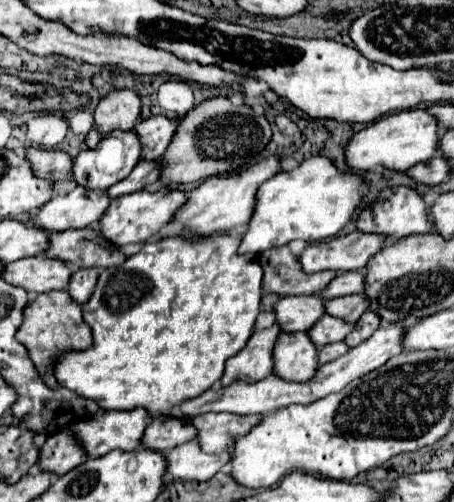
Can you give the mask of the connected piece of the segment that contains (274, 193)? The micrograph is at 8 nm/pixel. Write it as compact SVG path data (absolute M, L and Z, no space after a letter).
M312 156L290 172L280 172L266 180L258 190L258 202L248 232L238 254L260 254L274 246L284 246L296 238L324 242L334 238L362 204L364 178L354 172L340 172L326 156Z

